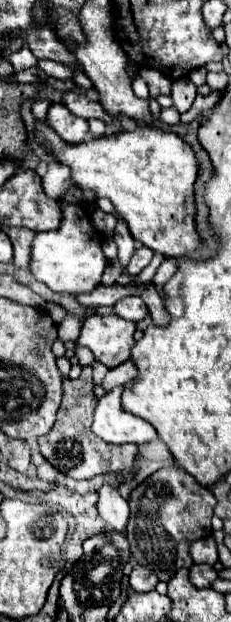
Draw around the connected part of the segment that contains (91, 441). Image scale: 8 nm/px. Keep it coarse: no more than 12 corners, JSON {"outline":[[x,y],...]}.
{"outline":[[92,366],[62,382],[40,454],[70,478],[130,468],[136,444],[92,434]]}

